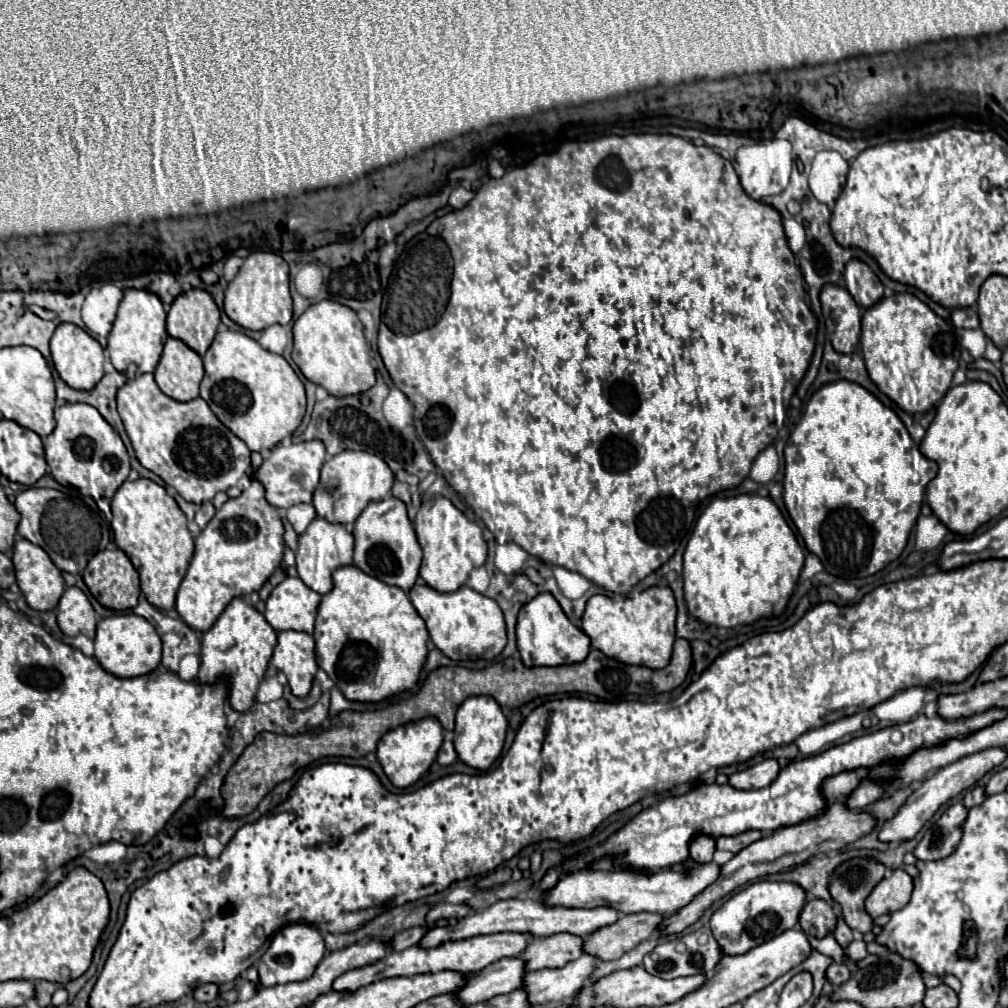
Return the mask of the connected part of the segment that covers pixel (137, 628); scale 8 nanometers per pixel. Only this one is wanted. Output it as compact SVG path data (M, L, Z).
M119 613L97 623L95 659L99 665L117 677L139 677L157 669L161 663L161 639L155 627L135 613Z

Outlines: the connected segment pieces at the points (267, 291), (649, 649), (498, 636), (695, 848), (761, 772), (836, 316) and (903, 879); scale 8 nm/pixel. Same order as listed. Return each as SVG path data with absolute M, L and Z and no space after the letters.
M257 251L245 257L239 273L225 289L225 313L241 327L261 331L269 325L287 325L293 317L289 293L289 265L281 255Z
M649 587L641 591L635 597L607 597L607 595L593 595L589 597L585 605L585 613L581 617L581 629L589 635L591 645L599 651L603 651L607 657L613 657L621 663L627 665L645 665L651 669L665 667L669 663L669 655L673 649L673 639L675 639L675 597L669 587Z
M415 585L409 591L409 599L423 617L435 647L449 659L461 661L469 655L483 655L485 651L493 651L493 655L503 651L507 643L505 621L499 605L491 597L477 593L467 585L461 585L453 593L441 593L429 585Z
M699 835L691 843L691 859L695 863L709 863L715 853L715 841L707 835Z
M765 759L745 771L733 773L729 777L729 785L733 785L735 789L761 789L771 785L777 775L779 775L777 759Z
M825 285L821 289L821 307L827 325L827 337L841 353L853 353L861 335L861 309L849 291L841 285Z
M895 869L871 891L871 895L865 901L865 909L871 917L893 913L905 907L905 903L909 903L911 893L913 879L903 869Z

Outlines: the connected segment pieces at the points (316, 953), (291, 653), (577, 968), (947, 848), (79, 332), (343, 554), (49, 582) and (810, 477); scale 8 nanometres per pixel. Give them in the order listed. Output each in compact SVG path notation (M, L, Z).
M289 925L281 929L269 943L269 949L263 953L263 957L257 961L257 971L259 971L259 985L261 987L271 987L279 983L291 983L291 981L301 981L309 979L313 975L317 963L325 955L325 943L323 935L311 927L311 925Z
M281 631L271 663L287 675L293 695L305 697L317 673L313 635L303 631Z
M583 953L573 963L559 969L539 969L525 975L525 989L529 1001L535 1005L557 1005L569 1001L577 991L585 987L591 973L597 967L597 957Z
M959 801L953 803L923 835L919 845L915 847L915 857L923 861L935 861L949 857L957 843L961 841L961 827L965 823L965 815L969 809Z
M59 323L57 331L51 337L51 357L53 357L53 365L59 373L59 377L73 389L93 389L101 377L103 377L103 347L99 345L97 339L93 339L87 331L83 331L81 327L73 325L73 323Z
M315 517L305 529L305 533L299 533L297 551L295 551L295 567L301 581L313 591L317 591L319 595L325 595L331 591L333 587L331 573L337 567L351 565L351 563L353 563L353 535L345 529L345 525L329 523L327 519Z
M19 539L13 545L11 559L15 565L17 585L27 605L35 611L53 609L65 591L65 581L49 555L27 539Z
M833 381L833 383L827 383L823 385L821 389L817 389L807 407L805 407L805 413L803 413L803 419L797 423L797 427L793 429L789 441L787 441L787 447L785 447L785 479L783 479L783 499L785 499L785 507L799 531L799 535L803 537L805 541L805 547L815 553L825 571L835 575L835 577L841 577L841 579L853 579L853 577L867 577L867 575L873 575L877 573L879 569L883 569L887 563L891 563L893 559L897 559L901 555L901 551L905 549L907 545L907 539L909 539L909 533L919 517L919 511L921 511L921 503L923 503L923 495L925 495L925 487L927 483L937 475L937 463L933 463L931 459L923 457L919 447L913 443L911 435L907 433L903 421L897 417L897 413L891 409L891 407L885 407L873 393L869 393L865 387L861 387L859 383L853 383L853 381Z

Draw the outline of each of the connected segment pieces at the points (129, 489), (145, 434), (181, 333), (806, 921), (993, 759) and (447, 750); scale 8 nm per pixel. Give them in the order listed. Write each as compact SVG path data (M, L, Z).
M151 479L125 481L111 499L113 511L113 537L117 547L131 559L141 577L141 591L147 601L159 609L173 609L175 595L181 579L185 577L185 567L193 557L193 537L187 529L185 513L179 509L177 501Z
M151 373L139 375L135 379L129 379L123 387L117 389L117 411L121 415L121 421L125 425L125 431L129 435L129 441L135 449L135 457L139 463L147 469L151 469L155 475L159 475L167 485L175 487L177 493L191 503L203 503L211 501L215 493L227 491L229 487L237 485L249 471L249 447L245 441L241 441L237 435L233 435L219 419L213 415L205 399L197 397L189 403L181 403L175 399L169 399L155 383Z
M189 289L171 303L167 333L187 343L199 355L205 355L217 333L219 315L219 307L205 289Z
M811 899L799 913L799 925L813 937L823 937L835 929L837 915L823 899Z
M995 747L995 749L985 749L985 751L979 751L979 753L973 753L973 755L967 755L967 757L961 757L959 761L951 763L951 765L945 765L941 767L937 773L933 773L919 789L915 789L909 799L905 801L905 805L887 821L883 821L881 829L879 829L879 835L877 839L883 841L883 843L903 843L903 841L909 841L917 835L917 831L927 823L927 819L931 819L935 815L935 811L947 803L949 799L957 797L961 791L969 789L971 785L975 785L985 773L989 773L993 767L997 767L1003 759L1005 759L1005 751Z
M447 733L447 735L445 735L445 741L443 741L441 749L439 749L437 761L439 761L441 765L451 765L455 759L457 759L457 753L455 753L455 747L453 747L453 739L451 739L451 733Z

